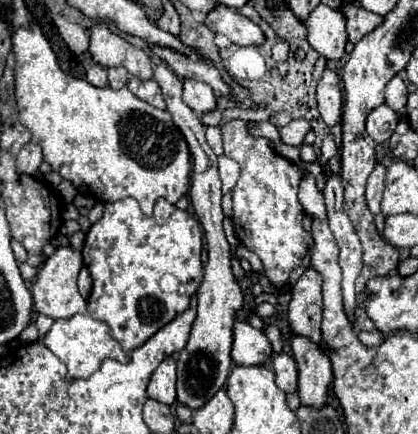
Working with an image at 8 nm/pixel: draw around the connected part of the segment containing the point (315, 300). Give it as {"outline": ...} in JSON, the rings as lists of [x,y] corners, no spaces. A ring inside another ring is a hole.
{"outline":[[[305,270],[303,276],[297,280],[293,298],[289,302],[289,326],[291,332],[297,336],[305,336],[311,342],[323,346],[321,338],[321,312],[323,312],[323,298],[321,298],[321,284],[323,278],[315,270]]]}

